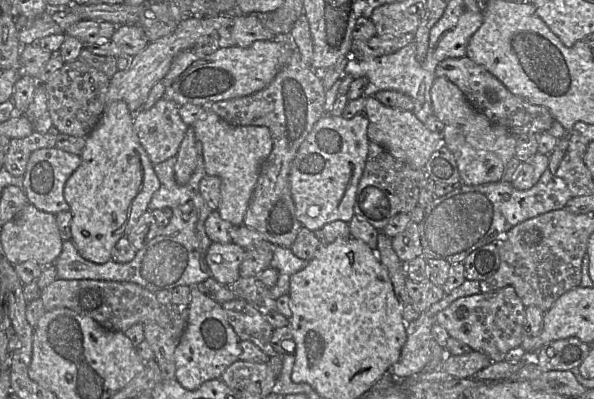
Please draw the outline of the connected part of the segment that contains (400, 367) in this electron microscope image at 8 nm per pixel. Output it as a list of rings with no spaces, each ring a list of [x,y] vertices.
[[[465,280],[458,288],[445,294],[441,300],[419,314],[417,319],[406,323],[407,340],[401,350],[399,360],[389,372],[396,378],[405,379],[424,371],[431,359],[431,329],[436,323],[436,315],[458,298],[480,293],[479,281]]]

